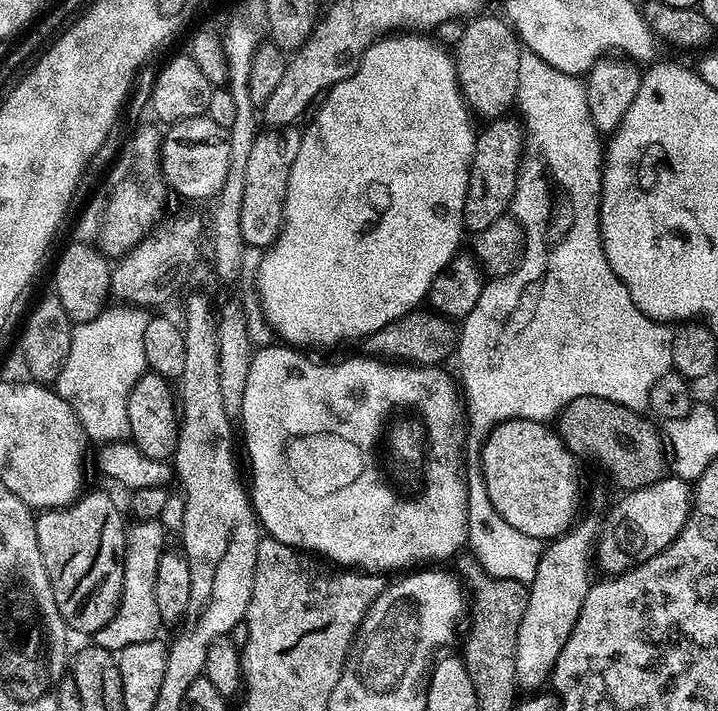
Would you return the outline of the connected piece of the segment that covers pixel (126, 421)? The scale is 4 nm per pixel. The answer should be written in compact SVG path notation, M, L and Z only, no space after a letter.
M140 306L112 307L105 307L98 318L73 327L70 354L66 354L66 362L54 385L55 392L78 414L85 437L89 441L97 440L100 446L131 437L130 394L148 366L146 352L142 350L142 334L146 334L149 313Z

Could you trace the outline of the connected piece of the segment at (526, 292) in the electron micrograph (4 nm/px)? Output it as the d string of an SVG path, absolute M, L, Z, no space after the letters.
M524 50L521 51L518 58L518 90L516 91L516 97L518 108L521 108L523 114L528 118L526 136L530 144L532 140L533 146L536 147L535 155L539 159L546 161L547 164L552 164L552 172L556 172L556 176L560 176L560 184L564 184L564 188L560 188L560 192L544 192L544 188L540 188L540 192L532 192L532 184L516 184L510 212L511 215L515 216L516 221L520 223L520 227L523 228L526 237L522 259L510 274L489 279L485 283L482 294L474 306L474 310L470 310L470 314L463 317L461 324L464 325L459 325L458 343L454 348L454 356L455 359L460 359L460 376L458 375L458 380L462 385L463 397L466 399L466 423L468 425L468 442L466 445L468 538L466 544L469 549L472 547L472 552L476 555L477 562L488 571L485 573L489 577L510 578L514 582L522 582L527 586L531 584L534 574L538 570L538 562L540 561L540 555L545 550L545 545L539 540L530 538L530 534L522 534L522 530L514 530L514 526L510 526L510 522L506 522L506 518L502 518L502 514L498 514L498 510L490 502L488 491L486 490L486 482L484 481L484 474L480 471L480 450L484 447L484 439L492 433L496 425L507 420L540 420L541 418L548 418L544 416L552 416L552 418L559 417L561 410L567 404L574 402L574 398L582 398L583 396L606 398L612 402L618 402L627 408L635 408L637 410L647 409L648 395L650 394L652 384L667 372L673 371L673 329L664 322L657 323L654 327L654 321L649 316L644 316L642 310L638 310L638 306L632 304L632 299L626 290L626 286L614 274L614 270L610 270L610 262L606 258L604 243L600 237L600 191L602 190L602 182L604 181L602 165L605 149L602 147L601 133L597 132L594 122L588 117L588 94L581 77L570 73L563 73L562 70L555 69L554 66L548 65L544 60L543 62L538 62L538 58L534 58L534 52Z

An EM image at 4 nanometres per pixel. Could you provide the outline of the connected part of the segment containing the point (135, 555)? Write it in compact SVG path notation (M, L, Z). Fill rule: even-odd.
M159 519L141 520L127 529L124 545L124 589L115 614L94 634L94 643L106 651L118 654L126 646L155 640L161 635L158 601L154 599L154 577L158 575L158 558L166 551L164 528Z

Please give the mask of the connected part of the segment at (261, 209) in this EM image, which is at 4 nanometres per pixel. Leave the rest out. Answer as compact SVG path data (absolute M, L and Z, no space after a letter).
M268 126L257 135L254 146L250 146L250 158L246 158L246 186L242 190L242 212L240 214L242 238L245 245L267 250L280 235L280 228L284 224L284 199L290 178L290 166L294 166L294 158L298 158L301 135L301 129L296 126Z

